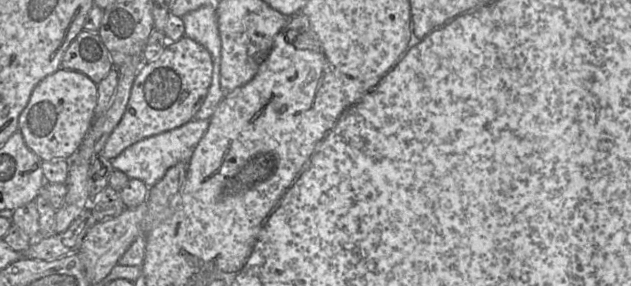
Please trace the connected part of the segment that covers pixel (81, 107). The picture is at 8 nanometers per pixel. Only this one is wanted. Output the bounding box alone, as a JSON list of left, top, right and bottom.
[18,68,97,161]

